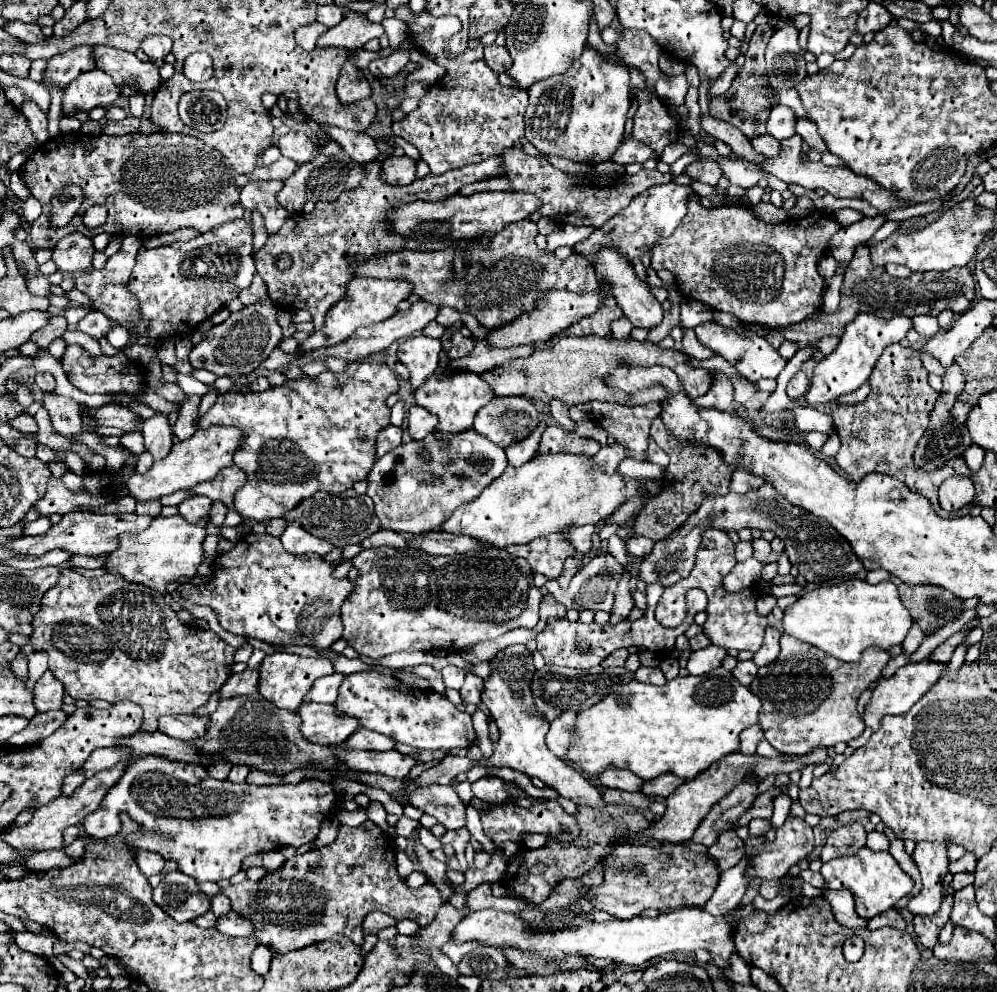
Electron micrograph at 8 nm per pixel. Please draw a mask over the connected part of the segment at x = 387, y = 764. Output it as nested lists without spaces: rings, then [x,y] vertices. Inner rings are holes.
[[[331,746],[333,754],[341,758],[347,766],[359,772],[371,772],[371,774],[383,774],[389,778],[407,778],[411,768],[419,764],[419,760],[411,756],[403,756],[397,750],[389,752],[363,752],[363,750],[341,750],[337,746]]]

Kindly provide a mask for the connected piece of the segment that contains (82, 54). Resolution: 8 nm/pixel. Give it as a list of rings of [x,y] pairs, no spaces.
[[[77,46],[73,50],[67,50],[47,60],[43,82],[53,84],[53,86],[67,86],[79,74],[93,68],[95,68],[95,60],[91,54],[91,46]]]

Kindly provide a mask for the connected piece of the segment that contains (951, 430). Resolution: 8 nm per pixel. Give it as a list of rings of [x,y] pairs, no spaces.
[[[951,364],[951,366],[945,370],[945,374],[943,374],[943,390],[941,390],[941,394],[939,394],[939,398],[937,398],[937,402],[935,402],[931,414],[929,414],[929,428],[927,428],[925,436],[919,440],[919,444],[917,444],[917,448],[915,448],[913,462],[915,462],[915,466],[919,466],[919,468],[923,468],[923,470],[927,470],[927,472],[933,472],[933,470],[945,466],[949,460],[961,456],[961,454],[971,446],[971,438],[969,438],[967,430],[965,430],[963,426],[959,426],[959,424],[951,418],[951,414],[949,414],[949,410],[951,410],[951,406],[955,404],[957,396],[963,392],[965,380],[963,380],[961,374],[963,374],[963,372],[961,372],[961,368],[959,368],[957,364]]]

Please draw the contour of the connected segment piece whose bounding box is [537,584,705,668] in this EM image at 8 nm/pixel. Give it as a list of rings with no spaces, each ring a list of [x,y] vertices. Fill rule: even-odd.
[[[649,584],[647,586],[648,608],[643,618],[633,620],[633,622],[619,622],[619,624],[583,624],[583,622],[571,622],[567,618],[561,620],[549,620],[545,630],[537,636],[537,650],[543,654],[547,664],[555,664],[555,666],[567,666],[567,668],[593,668],[597,664],[601,664],[603,656],[619,650],[619,648],[629,648],[629,646],[637,646],[637,648],[645,648],[651,652],[665,652],[671,650],[675,646],[675,638],[679,634],[683,634],[691,624],[693,618],[699,610],[705,610],[705,592],[701,590],[689,590],[687,594],[687,618],[681,626],[677,628],[663,628],[657,620],[655,620],[655,606],[663,594],[663,586],[659,584]]]

